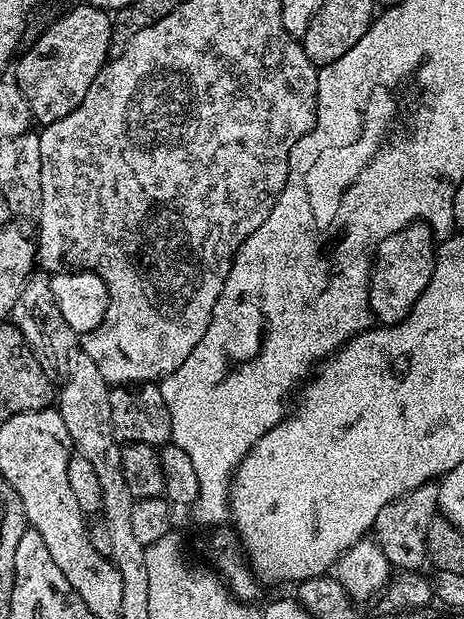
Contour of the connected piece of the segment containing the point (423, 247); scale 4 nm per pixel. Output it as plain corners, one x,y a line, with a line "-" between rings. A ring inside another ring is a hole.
419,221
392,233
392,237
378,244
372,259
370,312
379,324
404,321
404,317
410,315
412,305
416,305
420,293
424,293
434,272
436,238
434,239
433,234
435,232
430,224

